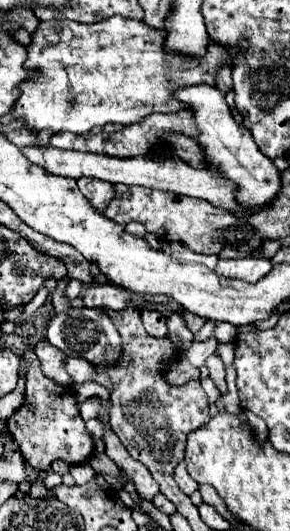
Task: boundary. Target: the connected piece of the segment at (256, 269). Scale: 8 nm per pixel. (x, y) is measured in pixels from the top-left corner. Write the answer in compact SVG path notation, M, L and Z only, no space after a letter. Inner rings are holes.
M241 257L241 259L221 259L215 267L215 273L229 279L243 279L247 283L257 283L271 271L269 259L255 259L255 257Z

